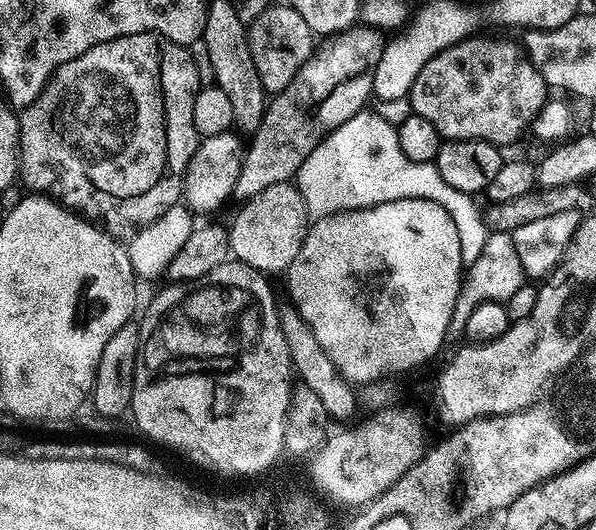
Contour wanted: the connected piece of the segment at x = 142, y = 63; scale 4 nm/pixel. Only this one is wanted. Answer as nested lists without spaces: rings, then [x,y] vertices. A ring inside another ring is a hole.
[[[135,33],[110,39],[59,65],[38,99],[19,110],[19,180],[24,180],[33,194],[47,195],[66,208],[79,211],[87,220],[98,223],[101,229],[113,235],[131,235],[144,225],[154,223],[154,219],[163,214],[162,207],[166,207],[158,205],[164,203],[166,197],[162,189],[150,189],[162,167],[162,155],[154,157],[154,153],[146,151],[146,141],[158,135],[146,137],[146,123],[150,125],[150,113],[154,109],[150,107],[150,95],[142,97],[140,93],[140,89],[154,87],[168,87],[166,93],[172,95],[176,93],[176,87],[180,87],[180,95],[188,97],[188,105],[190,97],[196,97],[202,88],[191,52],[156,33]]]

